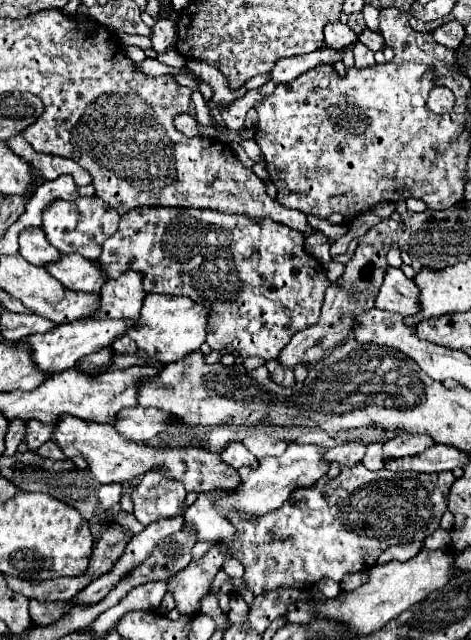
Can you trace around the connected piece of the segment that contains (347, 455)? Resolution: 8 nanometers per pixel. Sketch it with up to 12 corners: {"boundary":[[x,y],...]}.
{"boundary":[[346,443],[324,453],[328,463],[354,467],[362,461],[366,445]]}

